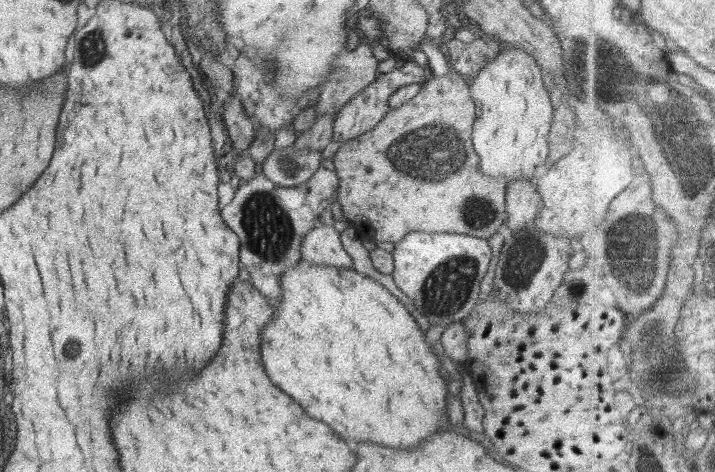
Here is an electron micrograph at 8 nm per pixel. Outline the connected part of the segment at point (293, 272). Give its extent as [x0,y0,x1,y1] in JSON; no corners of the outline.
[262,258,450,450]

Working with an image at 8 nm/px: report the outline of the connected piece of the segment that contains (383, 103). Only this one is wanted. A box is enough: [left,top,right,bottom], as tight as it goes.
[332,60,424,142]

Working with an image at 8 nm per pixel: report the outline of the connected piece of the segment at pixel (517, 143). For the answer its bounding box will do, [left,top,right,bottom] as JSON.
[469,44,552,180]

